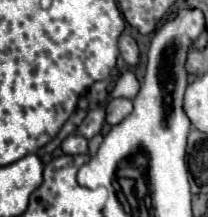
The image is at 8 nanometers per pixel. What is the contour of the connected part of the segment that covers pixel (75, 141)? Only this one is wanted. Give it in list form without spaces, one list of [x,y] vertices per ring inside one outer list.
[[[70,134],[66,140],[62,140],[62,150],[64,154],[76,156],[76,154],[86,154],[88,150],[88,140],[78,134]]]

